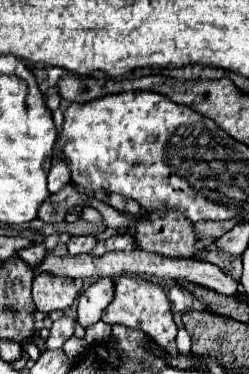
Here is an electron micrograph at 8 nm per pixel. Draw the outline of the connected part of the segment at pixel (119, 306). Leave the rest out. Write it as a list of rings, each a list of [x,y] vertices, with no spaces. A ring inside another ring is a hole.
[[[122,275],[116,279],[116,295],[112,299],[112,303],[104,309],[102,313],[102,321],[104,323],[120,323],[124,327],[130,329],[140,329],[144,331],[152,341],[164,345],[164,349],[168,349],[170,353],[178,353],[176,349],[176,323],[170,311],[170,301],[168,295],[164,293],[164,289],[144,277],[136,277],[136,275]]]

